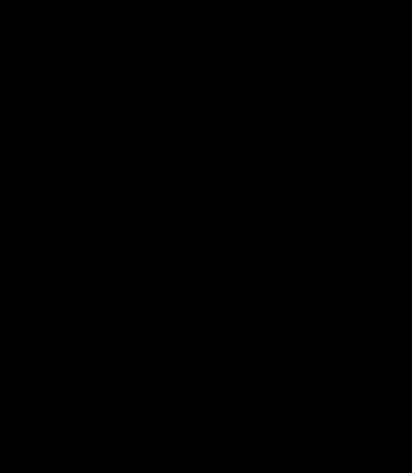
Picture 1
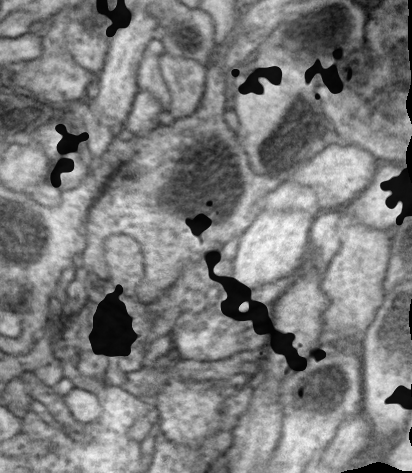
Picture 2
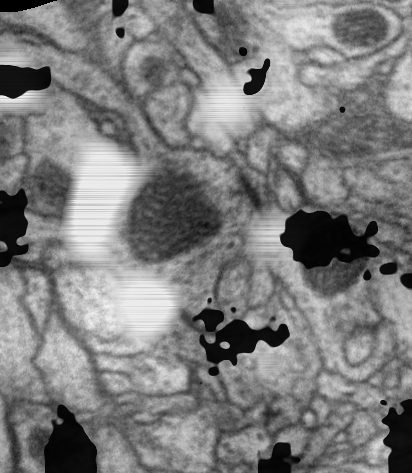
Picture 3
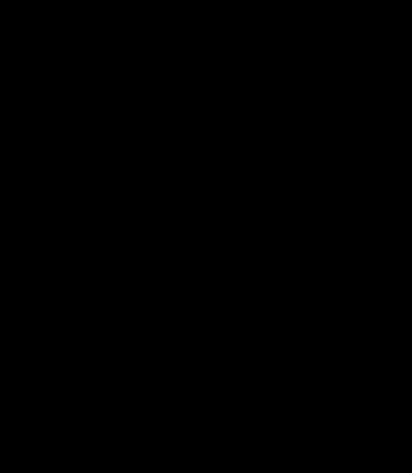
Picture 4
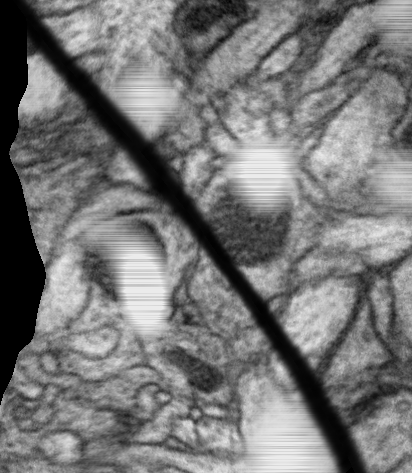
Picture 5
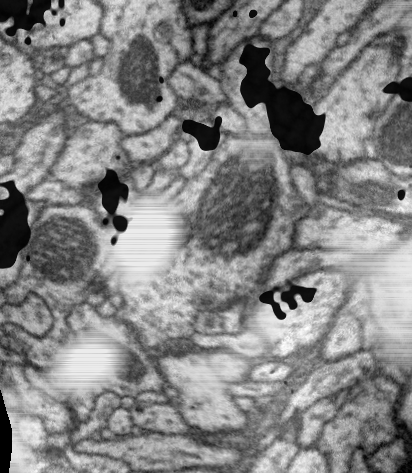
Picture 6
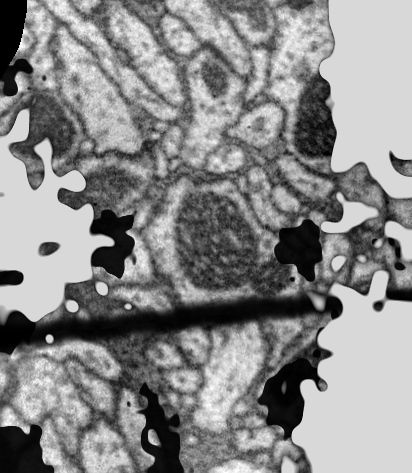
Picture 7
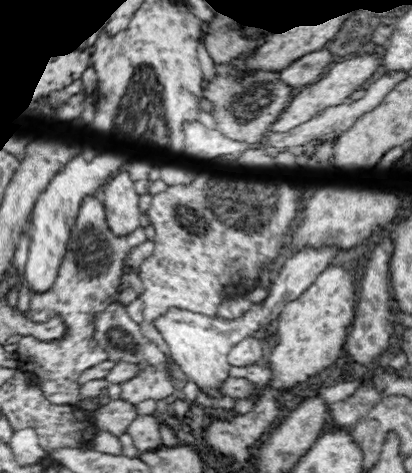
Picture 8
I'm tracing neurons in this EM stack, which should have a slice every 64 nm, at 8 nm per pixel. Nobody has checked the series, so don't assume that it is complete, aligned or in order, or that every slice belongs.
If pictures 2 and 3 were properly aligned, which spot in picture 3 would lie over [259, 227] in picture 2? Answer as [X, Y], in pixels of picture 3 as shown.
[104, 274]

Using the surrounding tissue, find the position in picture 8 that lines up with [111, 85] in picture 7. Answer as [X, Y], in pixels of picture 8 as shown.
[364, 121]

